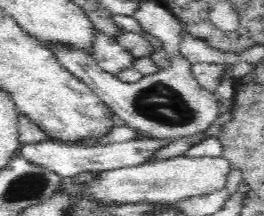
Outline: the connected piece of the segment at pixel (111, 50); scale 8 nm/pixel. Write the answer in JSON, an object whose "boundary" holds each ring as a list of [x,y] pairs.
{"boundary":[[[101,32],[98,33],[95,40],[92,58],[97,61],[102,70],[111,74],[119,74],[129,69],[135,69],[138,60],[117,39],[111,39],[109,36],[101,34]]]}

